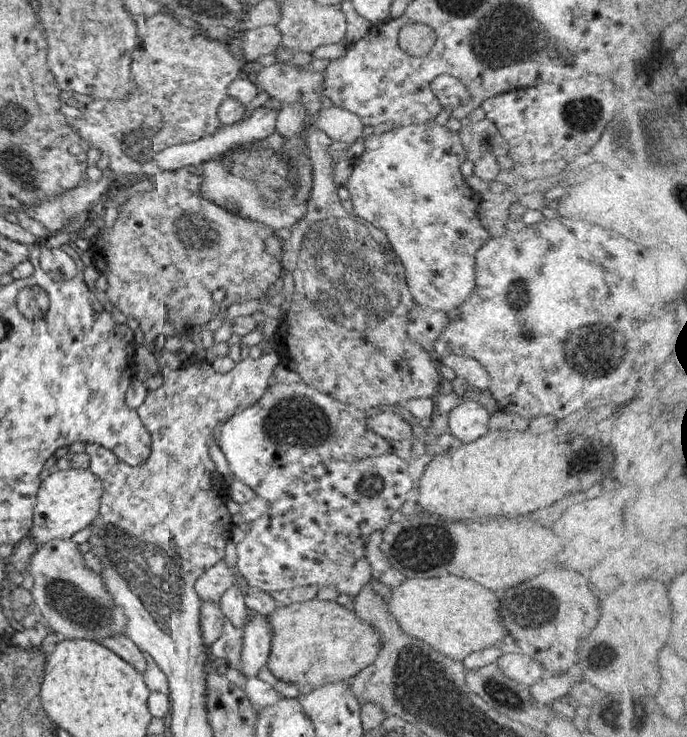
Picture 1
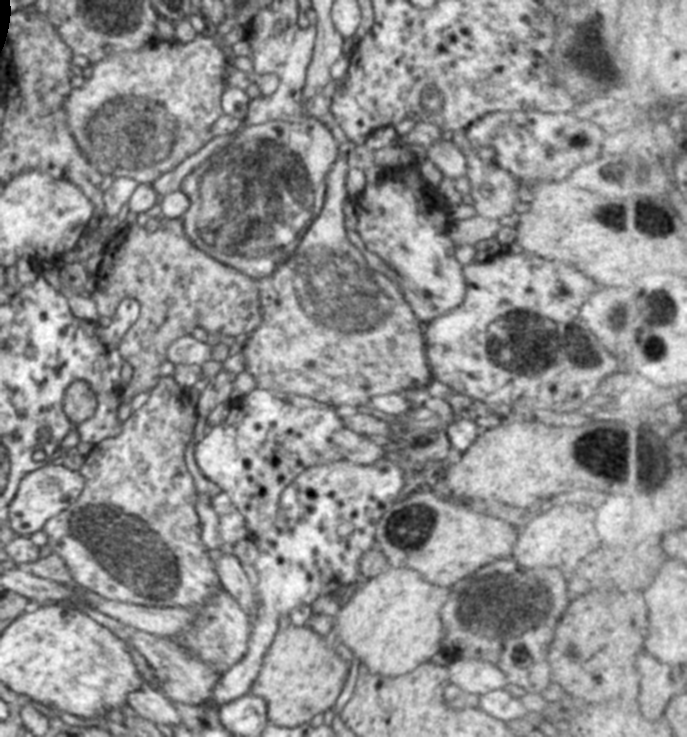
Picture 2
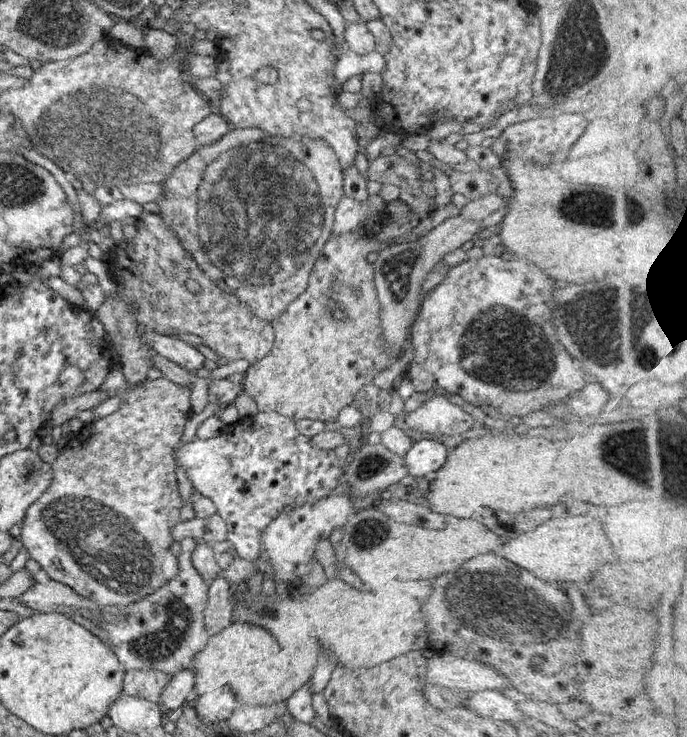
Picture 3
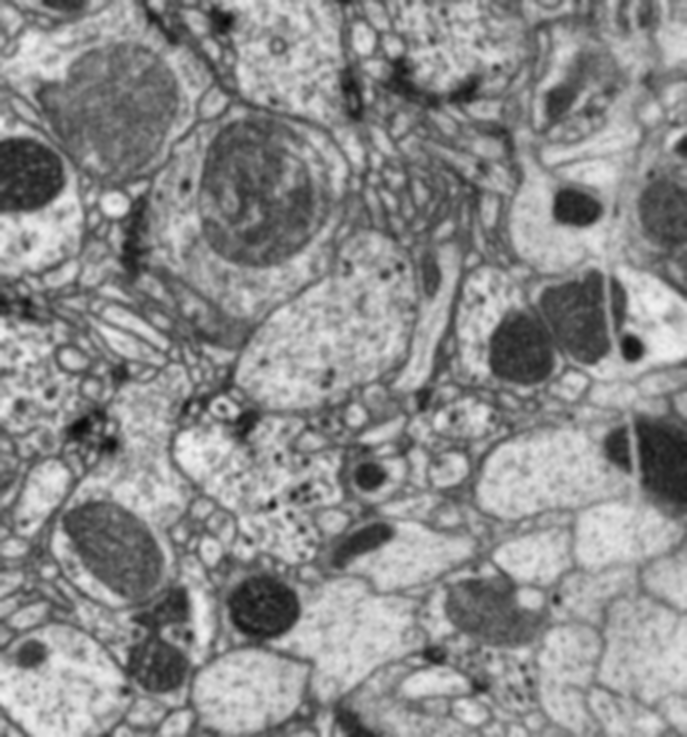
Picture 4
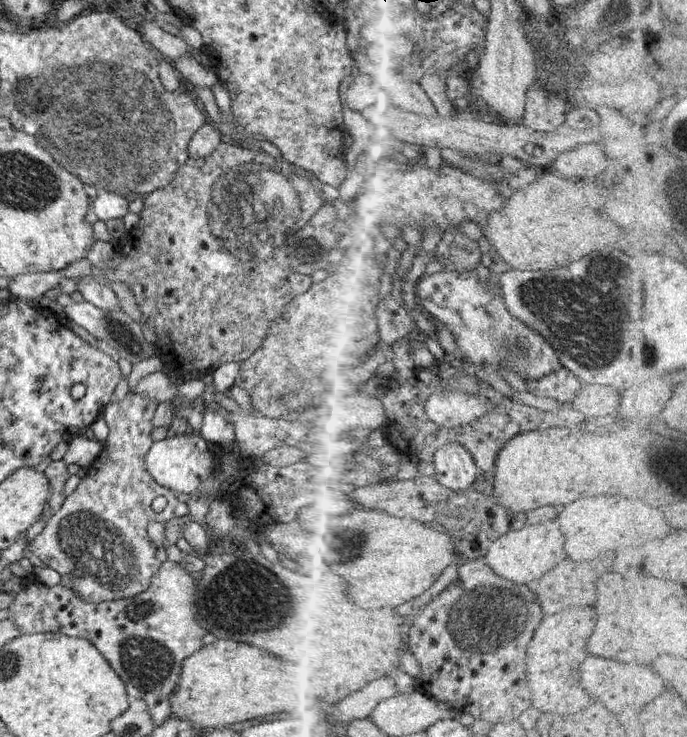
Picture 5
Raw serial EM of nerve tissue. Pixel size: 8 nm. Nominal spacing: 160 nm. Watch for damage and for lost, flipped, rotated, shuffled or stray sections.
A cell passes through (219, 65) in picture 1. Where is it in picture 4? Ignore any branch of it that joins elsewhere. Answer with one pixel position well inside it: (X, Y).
(111, 82)

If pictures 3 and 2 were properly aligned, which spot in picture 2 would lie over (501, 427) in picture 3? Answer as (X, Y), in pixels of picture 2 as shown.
(523, 416)

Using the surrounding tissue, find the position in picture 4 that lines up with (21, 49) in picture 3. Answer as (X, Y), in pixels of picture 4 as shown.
(53, 21)

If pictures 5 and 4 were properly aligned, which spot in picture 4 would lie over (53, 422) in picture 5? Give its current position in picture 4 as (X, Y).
(59, 417)

